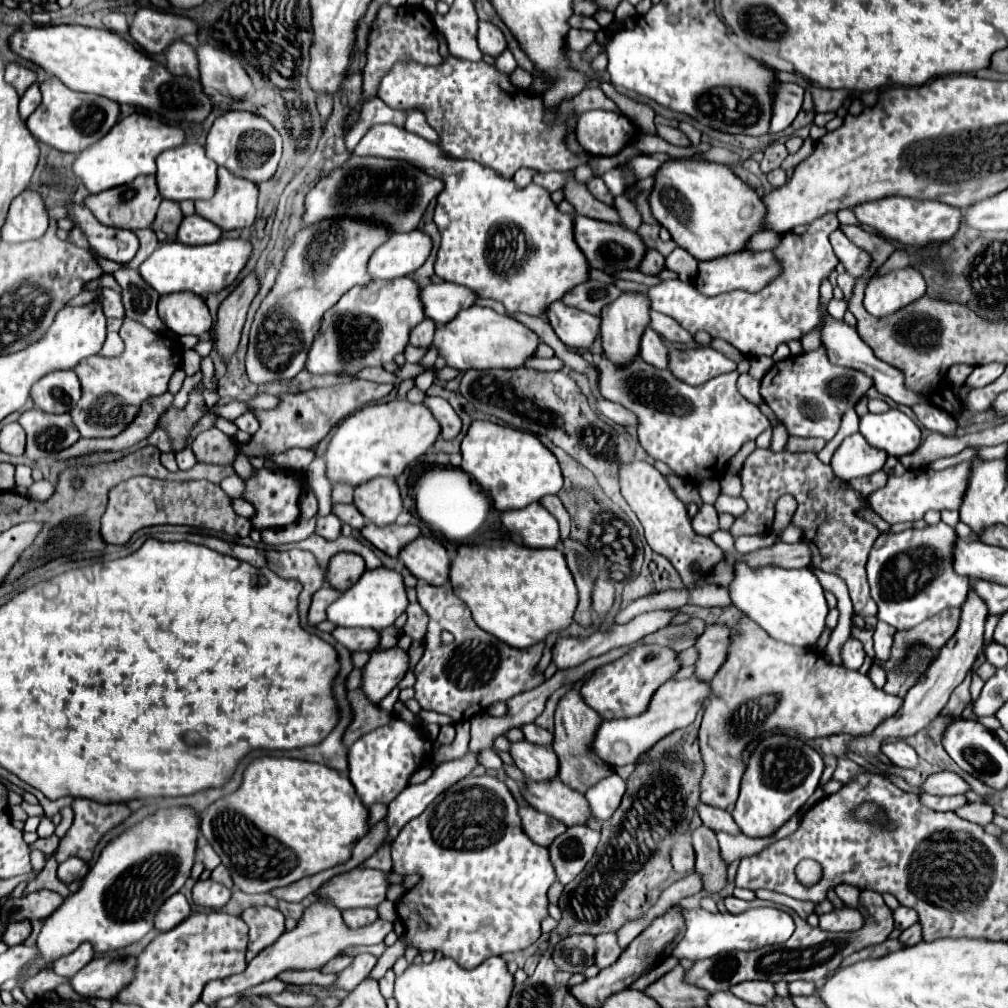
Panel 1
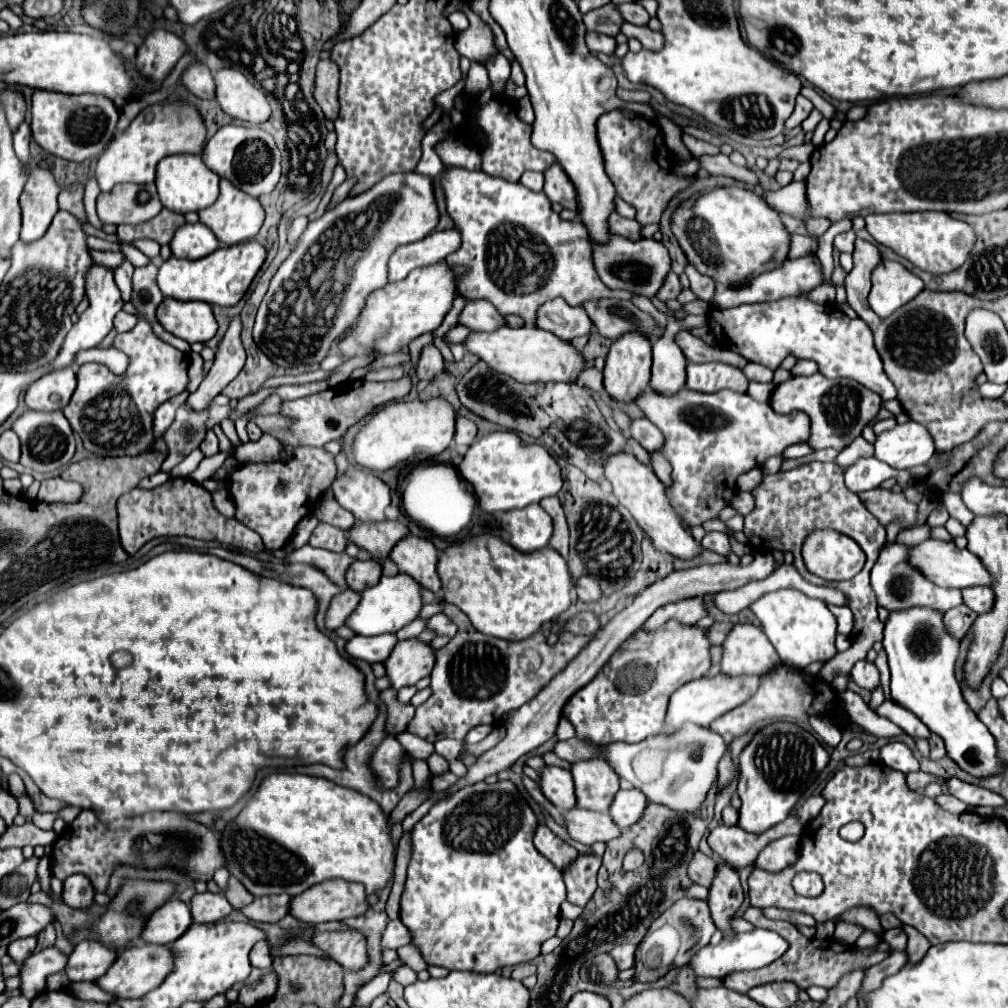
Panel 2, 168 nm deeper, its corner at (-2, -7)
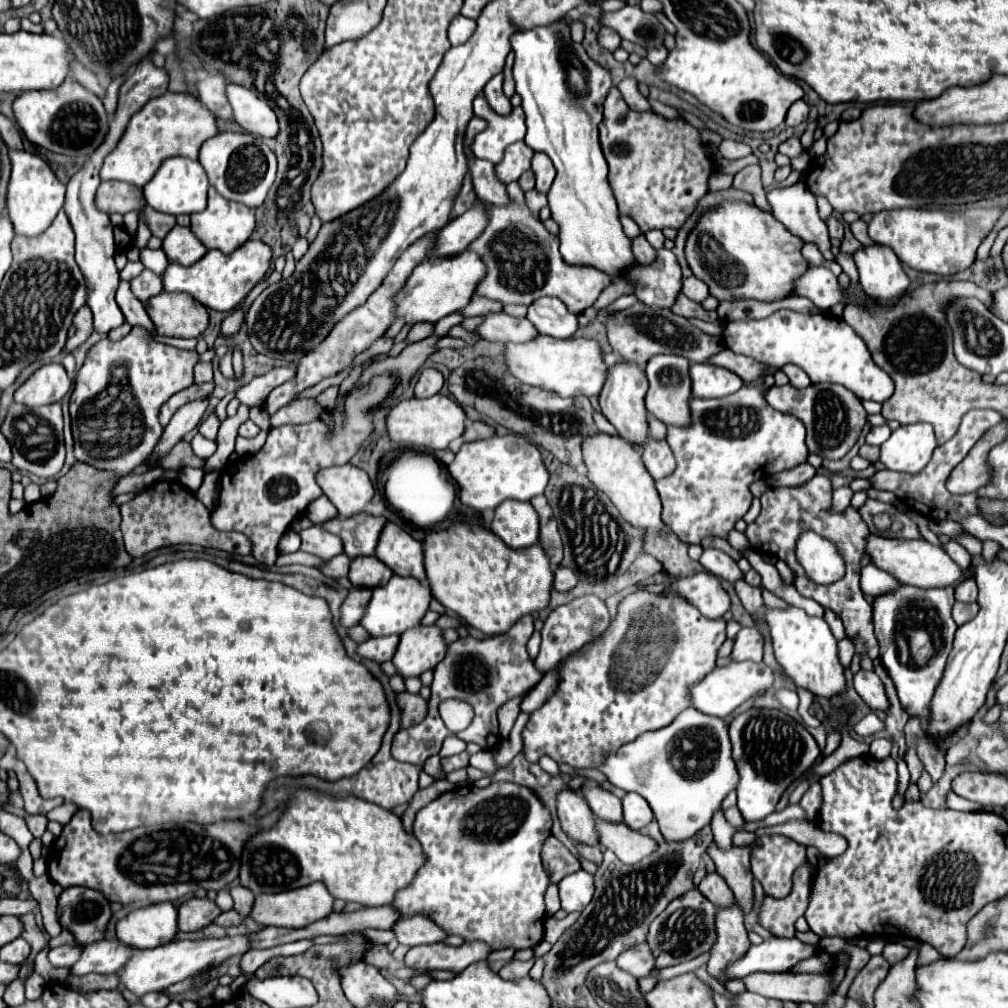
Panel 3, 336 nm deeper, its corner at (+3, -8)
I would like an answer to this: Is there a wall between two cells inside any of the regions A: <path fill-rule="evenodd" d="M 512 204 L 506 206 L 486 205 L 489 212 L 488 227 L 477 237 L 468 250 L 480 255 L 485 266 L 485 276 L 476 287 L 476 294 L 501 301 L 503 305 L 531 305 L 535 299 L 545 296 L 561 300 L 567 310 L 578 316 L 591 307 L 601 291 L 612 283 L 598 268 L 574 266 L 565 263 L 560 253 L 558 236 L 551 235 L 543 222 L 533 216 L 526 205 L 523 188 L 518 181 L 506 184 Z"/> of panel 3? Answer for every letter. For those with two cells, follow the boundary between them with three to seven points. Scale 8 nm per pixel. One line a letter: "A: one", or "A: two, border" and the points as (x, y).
A: one

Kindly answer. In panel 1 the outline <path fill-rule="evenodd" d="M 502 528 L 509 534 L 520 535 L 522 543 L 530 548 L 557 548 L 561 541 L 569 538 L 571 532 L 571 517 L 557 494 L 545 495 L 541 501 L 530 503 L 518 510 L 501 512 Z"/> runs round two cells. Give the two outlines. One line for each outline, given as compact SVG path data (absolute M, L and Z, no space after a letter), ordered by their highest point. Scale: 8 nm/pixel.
M557 494L543 496L540 503L542 503L543 507L546 507L546 510L558 521L560 540L564 541L569 538L571 532L571 517Z
M536 501L518 510L501 512L502 528L509 534L520 535L530 548L557 548L560 545L559 523Z

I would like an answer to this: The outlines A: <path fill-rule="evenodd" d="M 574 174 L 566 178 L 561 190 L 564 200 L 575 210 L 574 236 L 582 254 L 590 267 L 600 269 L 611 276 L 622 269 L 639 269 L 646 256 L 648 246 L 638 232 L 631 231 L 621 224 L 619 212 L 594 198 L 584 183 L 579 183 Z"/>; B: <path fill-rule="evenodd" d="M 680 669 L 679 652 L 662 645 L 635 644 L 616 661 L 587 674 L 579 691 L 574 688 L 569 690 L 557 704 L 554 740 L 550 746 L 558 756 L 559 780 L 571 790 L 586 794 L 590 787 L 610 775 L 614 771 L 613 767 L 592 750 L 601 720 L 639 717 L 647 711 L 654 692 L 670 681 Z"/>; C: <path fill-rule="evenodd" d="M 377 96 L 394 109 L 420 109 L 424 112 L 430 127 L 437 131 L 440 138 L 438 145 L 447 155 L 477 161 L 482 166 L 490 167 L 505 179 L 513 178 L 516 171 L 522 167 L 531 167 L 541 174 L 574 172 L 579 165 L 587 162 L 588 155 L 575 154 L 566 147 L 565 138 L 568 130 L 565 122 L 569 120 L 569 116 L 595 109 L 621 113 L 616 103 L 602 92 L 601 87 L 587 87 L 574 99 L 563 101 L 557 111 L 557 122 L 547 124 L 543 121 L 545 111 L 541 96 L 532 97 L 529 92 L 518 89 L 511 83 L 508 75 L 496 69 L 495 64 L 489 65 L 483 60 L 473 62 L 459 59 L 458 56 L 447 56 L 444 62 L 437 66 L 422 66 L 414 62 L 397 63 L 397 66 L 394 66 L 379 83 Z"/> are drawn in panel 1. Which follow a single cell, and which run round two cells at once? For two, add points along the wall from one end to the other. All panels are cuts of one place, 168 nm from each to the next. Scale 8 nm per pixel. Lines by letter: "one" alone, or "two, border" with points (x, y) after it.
A: two, border (575, 214), (598, 220), (620, 223)
B: two, border (579, 691), (581, 698), (601, 719)
C: one

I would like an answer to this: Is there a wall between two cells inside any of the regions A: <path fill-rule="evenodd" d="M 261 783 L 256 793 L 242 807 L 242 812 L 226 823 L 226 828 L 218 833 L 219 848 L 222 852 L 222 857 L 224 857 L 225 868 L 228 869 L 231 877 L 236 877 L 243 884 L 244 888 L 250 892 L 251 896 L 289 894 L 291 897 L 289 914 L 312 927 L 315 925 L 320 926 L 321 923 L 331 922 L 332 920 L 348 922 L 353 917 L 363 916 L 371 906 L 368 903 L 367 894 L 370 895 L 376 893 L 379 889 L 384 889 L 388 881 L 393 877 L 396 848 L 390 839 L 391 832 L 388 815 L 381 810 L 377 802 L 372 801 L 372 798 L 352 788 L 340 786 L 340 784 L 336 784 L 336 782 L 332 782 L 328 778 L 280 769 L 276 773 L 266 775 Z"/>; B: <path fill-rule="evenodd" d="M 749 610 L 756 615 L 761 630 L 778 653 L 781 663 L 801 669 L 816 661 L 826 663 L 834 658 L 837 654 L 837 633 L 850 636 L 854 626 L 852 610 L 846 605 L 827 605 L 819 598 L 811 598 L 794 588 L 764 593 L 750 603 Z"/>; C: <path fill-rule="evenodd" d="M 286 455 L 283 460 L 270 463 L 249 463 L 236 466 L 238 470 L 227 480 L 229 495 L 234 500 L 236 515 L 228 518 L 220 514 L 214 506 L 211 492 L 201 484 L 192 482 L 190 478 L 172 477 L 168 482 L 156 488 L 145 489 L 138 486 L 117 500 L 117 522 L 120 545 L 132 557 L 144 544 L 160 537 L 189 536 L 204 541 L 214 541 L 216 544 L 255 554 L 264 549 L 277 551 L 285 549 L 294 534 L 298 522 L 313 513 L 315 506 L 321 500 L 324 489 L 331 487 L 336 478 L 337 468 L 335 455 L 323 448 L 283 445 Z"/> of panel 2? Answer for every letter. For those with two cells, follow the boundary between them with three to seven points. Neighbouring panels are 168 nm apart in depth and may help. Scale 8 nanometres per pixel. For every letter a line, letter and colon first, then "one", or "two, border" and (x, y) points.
A: two, border (367, 893), (364, 887), (356, 881), (335, 878), (316, 883), (291, 897)
B: two, border (829, 605), (828, 609), (836, 620), (837, 632)
C: two, border (235, 517), (236, 520), (247, 525), (259, 536), (265, 548)

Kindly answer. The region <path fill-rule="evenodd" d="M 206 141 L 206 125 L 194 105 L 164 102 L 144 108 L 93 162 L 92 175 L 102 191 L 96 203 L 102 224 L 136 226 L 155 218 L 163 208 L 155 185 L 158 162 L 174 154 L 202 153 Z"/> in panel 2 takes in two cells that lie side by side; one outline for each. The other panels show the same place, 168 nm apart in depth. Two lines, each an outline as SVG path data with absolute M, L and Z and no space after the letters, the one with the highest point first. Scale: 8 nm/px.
M159 103L147 106L123 130L115 133L108 147L93 162L92 175L102 193L120 184L155 183L158 162L174 154L199 154L207 141L206 125L194 105Z
M155 183L116 185L98 196L96 206L102 224L116 227L148 223L163 208Z

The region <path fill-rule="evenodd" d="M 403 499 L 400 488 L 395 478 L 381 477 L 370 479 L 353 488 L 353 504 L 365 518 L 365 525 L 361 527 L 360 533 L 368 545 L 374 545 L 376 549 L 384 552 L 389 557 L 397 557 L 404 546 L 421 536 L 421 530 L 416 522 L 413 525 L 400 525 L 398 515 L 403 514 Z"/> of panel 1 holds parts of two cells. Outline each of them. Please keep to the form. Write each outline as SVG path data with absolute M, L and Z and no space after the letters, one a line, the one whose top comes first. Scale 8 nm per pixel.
M379 476L353 488L353 504L366 523L385 526L398 522L396 517L404 513L402 501L395 478Z
M395 522L391 525L379 526L374 523L365 523L360 533L368 545L374 545L376 549L384 552L389 557L397 557L404 546L421 536L421 530L416 522L413 525L400 525Z

